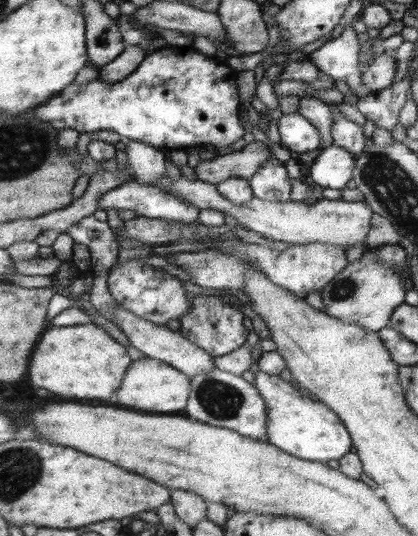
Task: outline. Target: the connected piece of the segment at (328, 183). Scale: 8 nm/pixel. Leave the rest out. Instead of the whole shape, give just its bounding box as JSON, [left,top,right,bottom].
[310,144,357,190]

